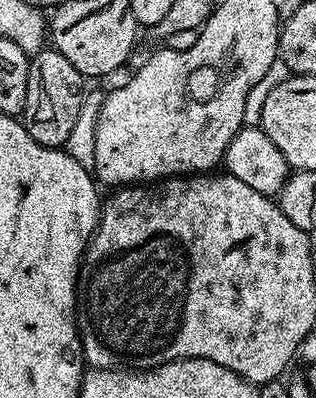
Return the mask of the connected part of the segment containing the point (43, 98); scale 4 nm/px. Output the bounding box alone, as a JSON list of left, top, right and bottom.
[23,46,87,149]

